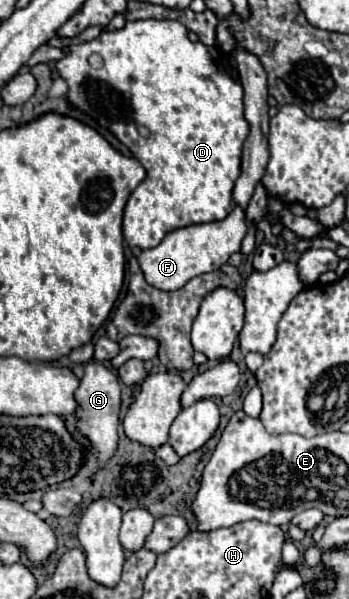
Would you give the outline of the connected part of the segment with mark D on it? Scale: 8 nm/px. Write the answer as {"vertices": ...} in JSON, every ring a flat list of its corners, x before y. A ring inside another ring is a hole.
{"vertices":[[135,20,135,22,127,22,121,30,115,32,101,32,95,40,85,42,85,44,75,44,65,48,67,56,63,60,57,62,57,70,59,74,67,80,69,90,67,90,67,98,73,106,81,108,83,112,87,112,91,118,95,118,103,128,109,128,135,156,137,160,141,160,141,164,147,170,147,178,141,182,141,192,133,192,127,200,125,206,125,214,123,214,123,236,127,240,127,244,131,248,155,248,165,234,169,234,171,230,177,228,185,228,191,224,201,224,201,222,213,222,213,220,223,220,231,210,233,210,233,198,231,198,231,190,235,180,241,174,241,150,243,150,243,142,249,134,249,122,245,120,243,114,243,88,233,82,233,78,229,76,223,60,221,60,221,50,213,46,213,50,201,42,191,42,187,36,187,28,183,28,181,22,177,20]]}

